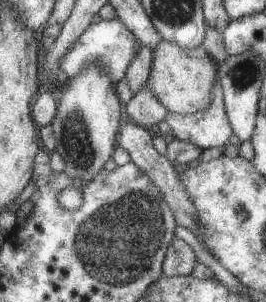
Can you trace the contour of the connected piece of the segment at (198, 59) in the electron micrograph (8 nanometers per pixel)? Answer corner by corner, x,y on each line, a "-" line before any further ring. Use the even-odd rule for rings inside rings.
162,40
152,51
152,67
146,87
155,98
168,111
180,115
192,115
207,108
216,81
218,64
204,47
181,48
178,44

